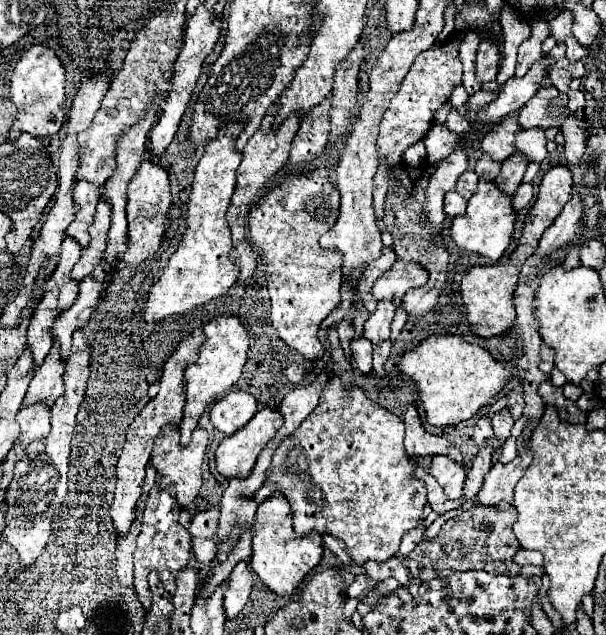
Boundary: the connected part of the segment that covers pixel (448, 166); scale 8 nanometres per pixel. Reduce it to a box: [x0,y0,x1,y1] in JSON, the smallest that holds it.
[424,148,468,232]

